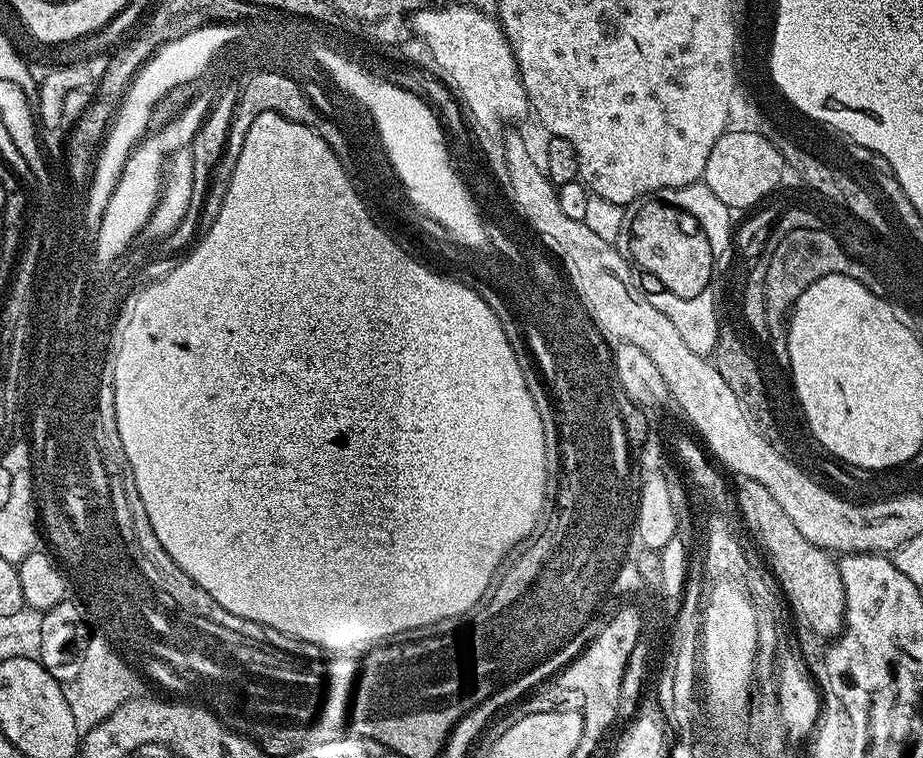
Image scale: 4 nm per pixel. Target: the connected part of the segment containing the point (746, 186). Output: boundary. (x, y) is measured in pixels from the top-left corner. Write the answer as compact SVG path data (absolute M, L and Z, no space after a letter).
M729 130L718 138L718 142L714 142L714 150L710 150L710 158L706 158L702 182L728 209L751 209L752 200L776 183L780 160L776 156L776 147L765 141L761 134Z

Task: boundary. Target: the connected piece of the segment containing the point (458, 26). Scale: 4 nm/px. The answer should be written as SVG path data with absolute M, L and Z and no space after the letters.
M452 4L449 8L440 6L434 14L421 15L415 25L428 37L428 45L432 45L440 62L464 89L473 112L484 124L491 127L499 120L508 119L508 116L530 112L516 59L504 31L493 17L491 20L486 13L467 8L464 4Z

